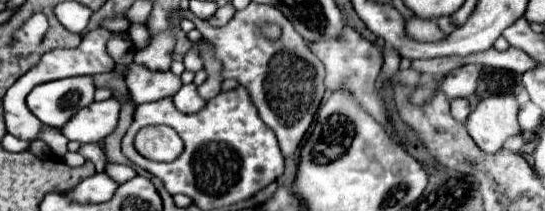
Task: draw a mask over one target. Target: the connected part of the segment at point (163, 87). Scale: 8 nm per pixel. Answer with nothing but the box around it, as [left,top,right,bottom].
[124,62,182,106]

